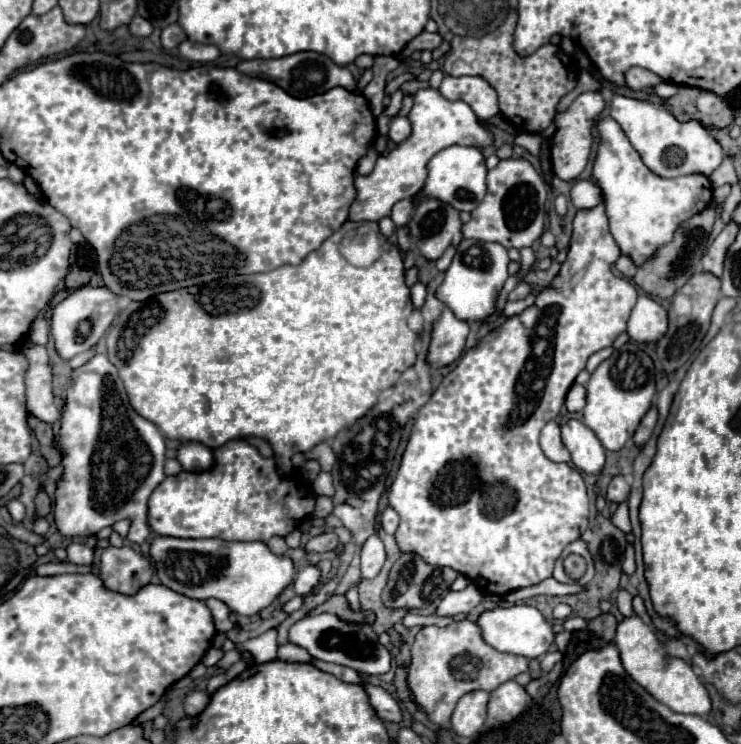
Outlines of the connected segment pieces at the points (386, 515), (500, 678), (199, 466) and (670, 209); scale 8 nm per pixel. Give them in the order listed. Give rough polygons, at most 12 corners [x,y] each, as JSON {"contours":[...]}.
{"contours":[[[388,506],[382,512],[382,528],[394,534],[398,528],[396,510]],[[468,620],[420,628],[406,676],[430,722],[528,672]],[[200,442],[180,444],[176,458],[188,472],[208,470],[212,450]],[[620,124],[594,160],[622,256],[636,266],[706,210],[702,174],[652,174]]]}

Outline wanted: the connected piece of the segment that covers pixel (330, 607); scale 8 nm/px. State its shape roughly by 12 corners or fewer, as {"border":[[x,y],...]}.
{"border":[[342,594],[330,596],[310,614],[334,614],[344,622],[362,622],[364,612],[352,612]]}

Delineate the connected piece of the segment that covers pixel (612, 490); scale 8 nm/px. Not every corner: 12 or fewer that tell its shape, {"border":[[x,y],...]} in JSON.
{"border":[[614,476],[608,484],[606,500],[626,500],[630,486],[624,476]]}

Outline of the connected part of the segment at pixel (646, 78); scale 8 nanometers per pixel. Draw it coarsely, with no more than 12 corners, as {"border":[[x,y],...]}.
{"border":[[632,68],[626,74],[626,86],[642,90],[664,82],[658,74],[644,68]]}

